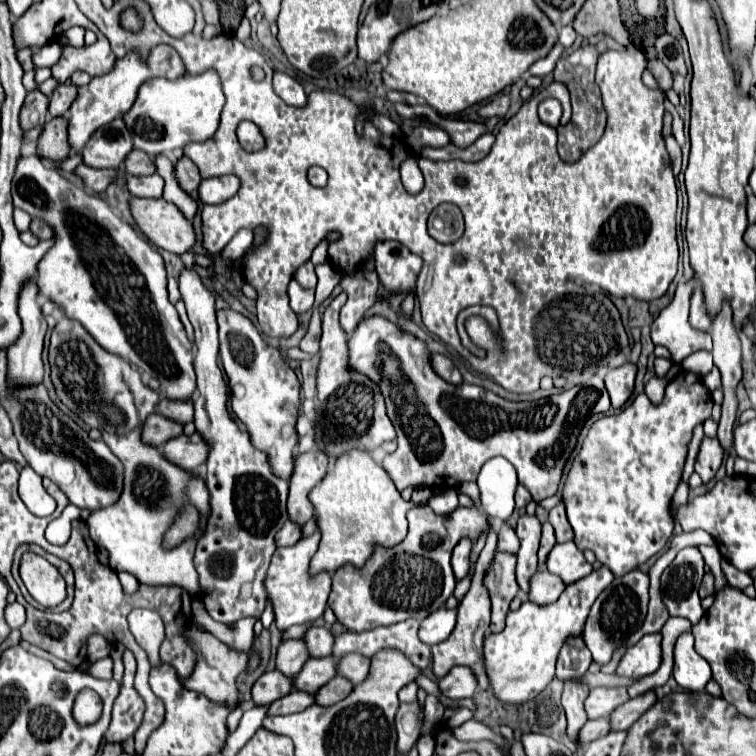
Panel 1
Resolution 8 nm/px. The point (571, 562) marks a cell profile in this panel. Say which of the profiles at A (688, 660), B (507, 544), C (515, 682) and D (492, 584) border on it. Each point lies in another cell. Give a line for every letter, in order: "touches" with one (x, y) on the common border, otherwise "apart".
A: apart
B: apart
C: touches (579, 579)
D: apart

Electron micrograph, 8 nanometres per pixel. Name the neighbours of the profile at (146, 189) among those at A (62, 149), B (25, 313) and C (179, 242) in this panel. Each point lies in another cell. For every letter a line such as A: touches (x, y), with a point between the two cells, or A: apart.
A: apart
B: apart
C: touches (147, 197)

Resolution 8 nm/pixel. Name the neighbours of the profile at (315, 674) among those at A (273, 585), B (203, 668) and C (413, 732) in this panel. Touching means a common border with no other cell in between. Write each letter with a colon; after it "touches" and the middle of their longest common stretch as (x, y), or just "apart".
A: apart
B: apart
C: apart

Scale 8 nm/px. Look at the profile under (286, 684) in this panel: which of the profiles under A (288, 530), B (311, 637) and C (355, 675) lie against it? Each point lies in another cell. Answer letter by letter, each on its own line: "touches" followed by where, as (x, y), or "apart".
A: apart
B: apart
C: apart

